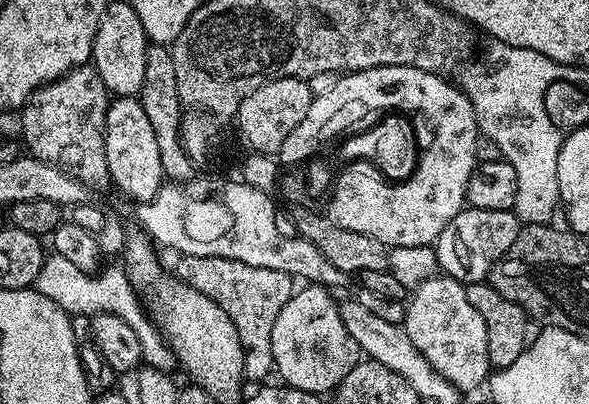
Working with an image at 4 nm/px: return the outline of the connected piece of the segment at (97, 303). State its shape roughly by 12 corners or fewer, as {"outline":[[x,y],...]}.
{"outline":[[52,254],[35,289],[72,316],[126,322],[149,368],[171,373],[168,348],[123,267],[93,274]]}

